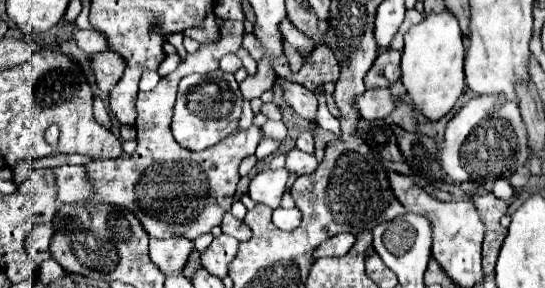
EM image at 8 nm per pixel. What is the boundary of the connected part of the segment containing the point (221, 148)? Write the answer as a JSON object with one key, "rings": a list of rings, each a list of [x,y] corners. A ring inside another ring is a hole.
{"rings":[[[217,20],[221,30],[221,38],[217,42],[201,42],[201,46],[185,56],[175,72],[161,78],[159,84],[151,92],[139,92],[137,98],[137,148],[129,156],[129,160],[113,158],[113,160],[91,160],[83,164],[89,182],[93,184],[93,194],[81,204],[105,202],[111,206],[121,206],[133,210],[135,218],[143,224],[149,236],[167,240],[175,236],[183,236],[187,240],[195,240],[201,234],[211,232],[213,226],[221,224],[225,210],[231,208],[235,186],[239,182],[239,164],[243,158],[255,154],[259,140],[263,138],[263,130],[251,126],[247,130],[235,130],[229,138],[223,138],[215,146],[207,148],[205,154],[195,154],[181,148],[171,136],[171,116],[177,94],[177,84],[187,74],[209,74],[219,66],[221,56],[229,52],[237,52],[241,48],[241,38],[245,34],[243,22],[237,20]]]}

